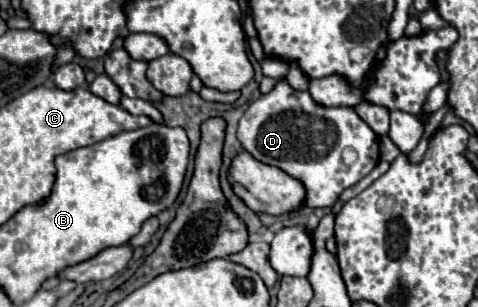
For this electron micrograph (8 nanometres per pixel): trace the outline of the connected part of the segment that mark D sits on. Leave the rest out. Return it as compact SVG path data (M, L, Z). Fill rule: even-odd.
M279 79L273 91L249 105L239 119L237 139L257 161L275 165L303 181L307 187L307 207L331 207L341 191L363 179L379 159L375 131L353 109L323 107L311 99L309 91L293 89L287 79ZM345 147L357 151L357 161L349 167L341 159Z

